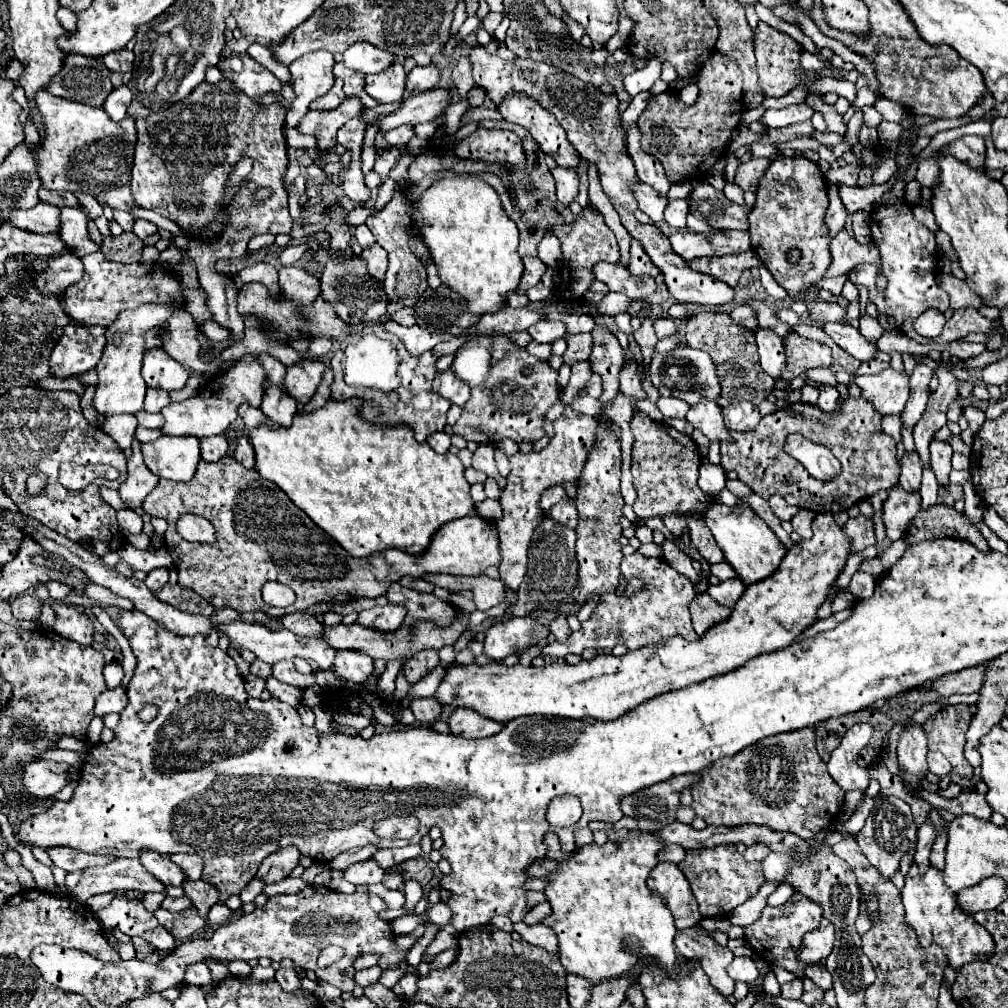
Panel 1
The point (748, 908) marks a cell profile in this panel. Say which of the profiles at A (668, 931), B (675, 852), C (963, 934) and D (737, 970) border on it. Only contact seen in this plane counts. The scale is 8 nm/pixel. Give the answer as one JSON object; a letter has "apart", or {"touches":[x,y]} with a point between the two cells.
{"A":"apart","B":"apart","C":"apart","D":"apart"}

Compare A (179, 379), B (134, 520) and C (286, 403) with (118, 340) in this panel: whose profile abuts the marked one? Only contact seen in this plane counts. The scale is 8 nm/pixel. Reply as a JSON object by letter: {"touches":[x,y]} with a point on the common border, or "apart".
{"A":{"touches":[142,363]},"B":"apart","C":"apart"}

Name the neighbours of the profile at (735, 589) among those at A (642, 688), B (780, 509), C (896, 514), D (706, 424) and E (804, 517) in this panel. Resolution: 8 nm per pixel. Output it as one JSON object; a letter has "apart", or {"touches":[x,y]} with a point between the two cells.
{"A":{"touches":[739,597]},"B":"apart","C":"apart","D":"apart","E":"apart"}

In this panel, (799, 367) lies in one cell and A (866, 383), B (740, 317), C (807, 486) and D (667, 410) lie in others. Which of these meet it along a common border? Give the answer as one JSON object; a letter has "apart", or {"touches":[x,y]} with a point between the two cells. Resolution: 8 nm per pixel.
{"A":"apart","B":"apart","C":"apart","D":"apart"}

